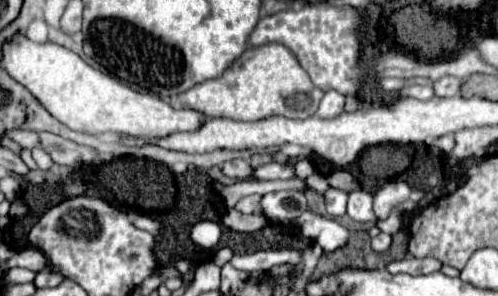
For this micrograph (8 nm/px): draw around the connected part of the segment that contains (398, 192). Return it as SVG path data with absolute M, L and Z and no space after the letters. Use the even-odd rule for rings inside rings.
M392 180L388 184L384 184L382 188L376 190L374 194L374 214L378 220L384 220L388 216L388 212L398 206L400 202L404 202L410 194L410 186L402 180Z

